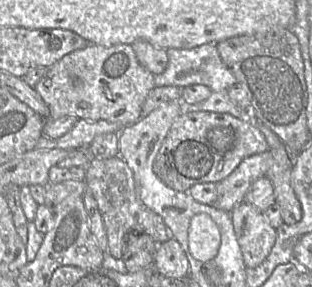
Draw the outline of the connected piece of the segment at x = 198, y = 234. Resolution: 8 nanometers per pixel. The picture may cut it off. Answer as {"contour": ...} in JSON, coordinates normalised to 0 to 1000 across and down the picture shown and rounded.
{"contour":[[[654,742],[612,760],[603,857],[612,892],[647,916],[683,906],[705,864],[708,815],[692,777]]]}

